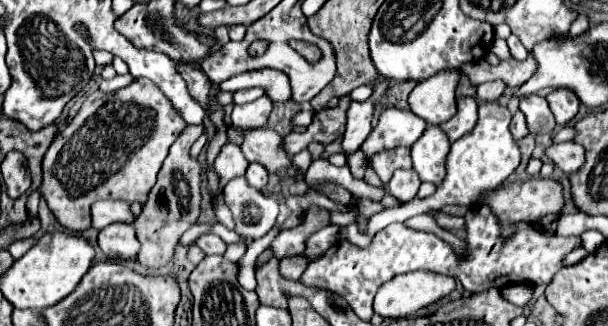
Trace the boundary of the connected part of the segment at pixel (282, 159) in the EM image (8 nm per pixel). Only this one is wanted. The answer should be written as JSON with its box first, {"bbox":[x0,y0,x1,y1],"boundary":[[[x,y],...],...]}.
{"bbox":[236,128,298,178],"boundary":[[[256,128],[256,130],[236,130],[242,136],[242,152],[248,162],[260,162],[268,172],[278,172],[284,178],[298,174],[292,168],[290,156],[282,150],[282,136],[272,128]]]}

